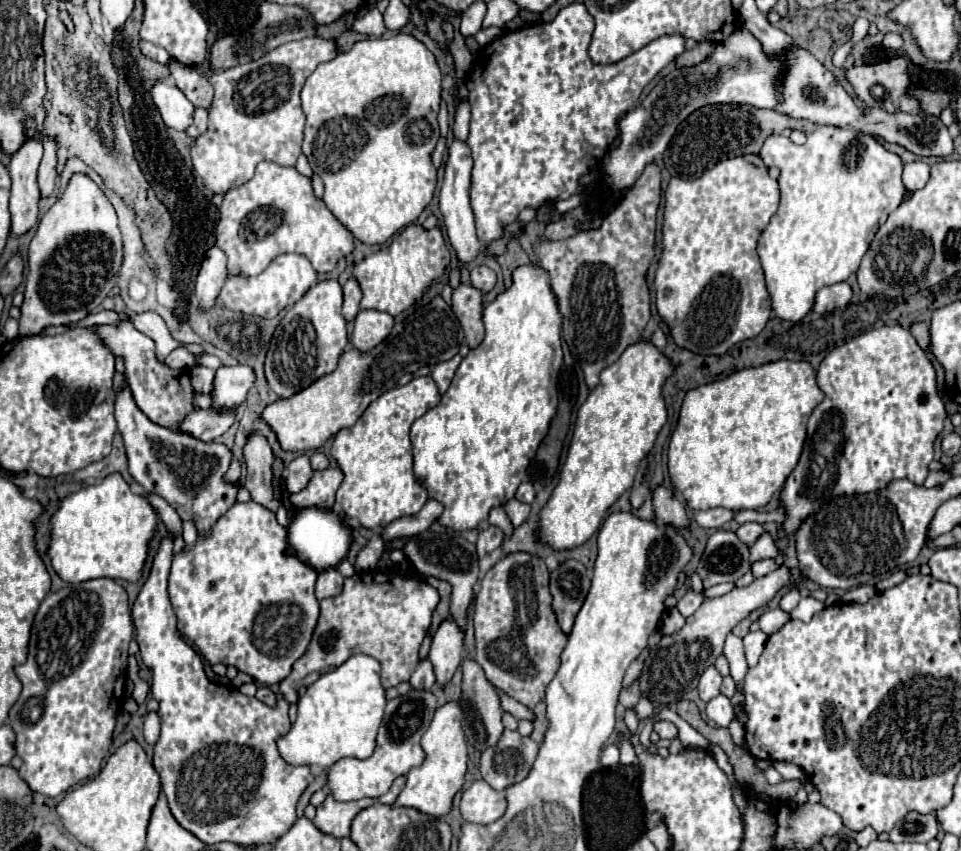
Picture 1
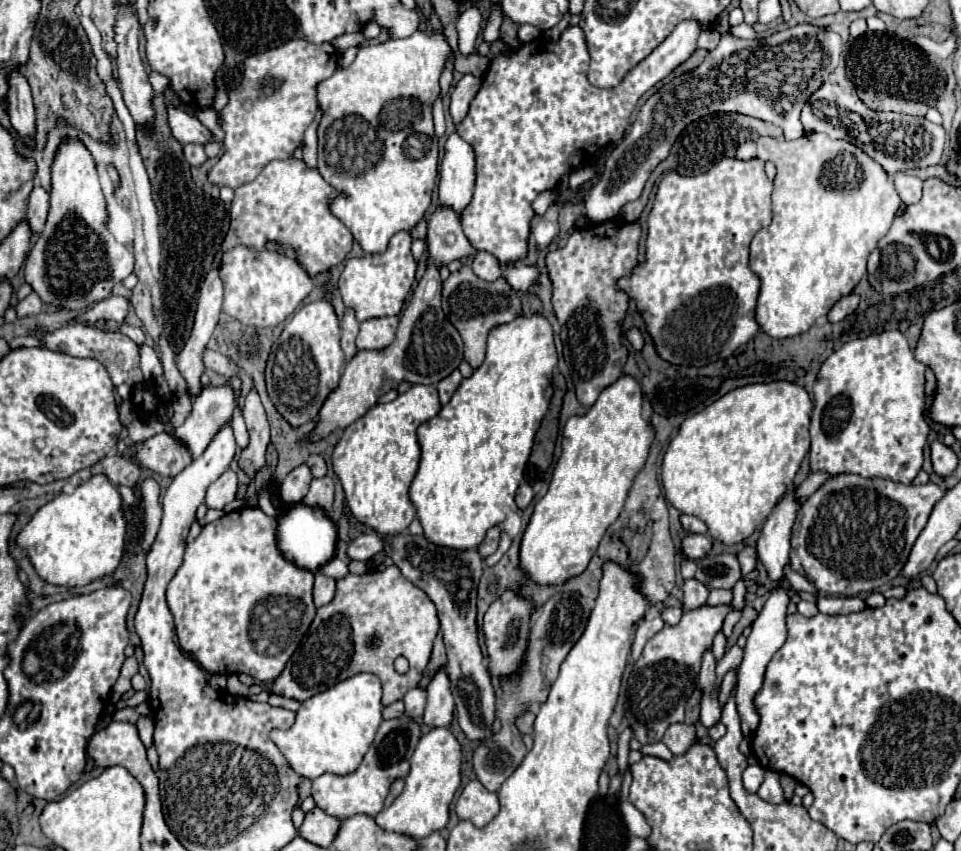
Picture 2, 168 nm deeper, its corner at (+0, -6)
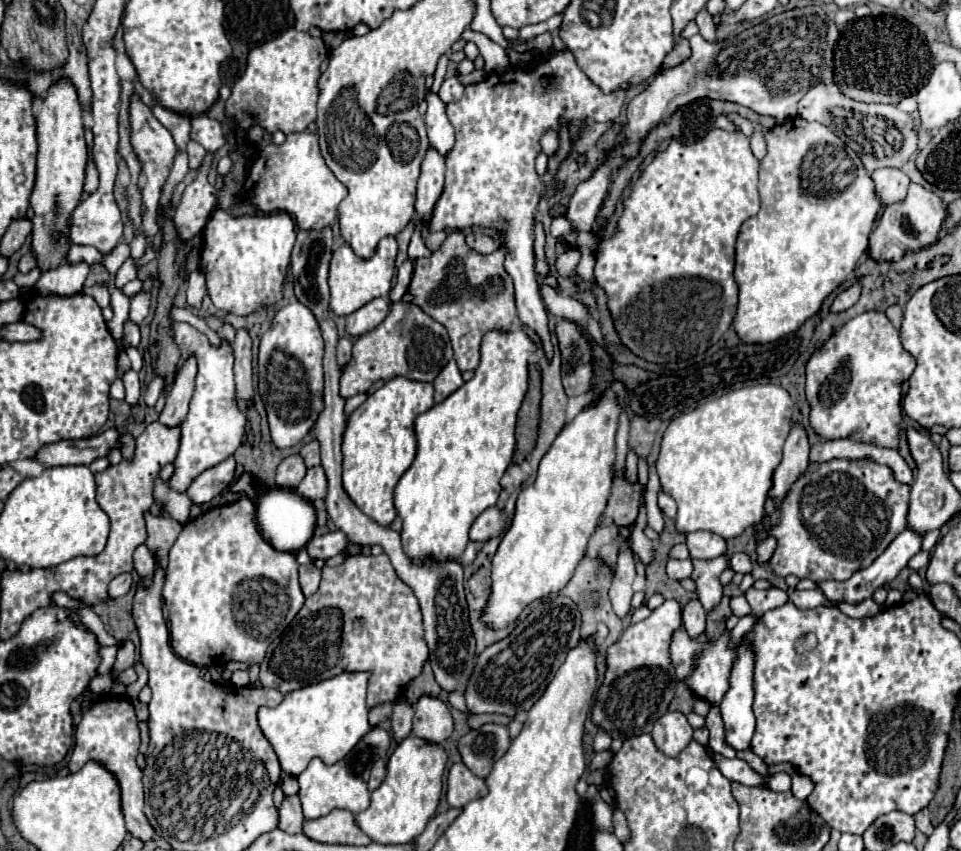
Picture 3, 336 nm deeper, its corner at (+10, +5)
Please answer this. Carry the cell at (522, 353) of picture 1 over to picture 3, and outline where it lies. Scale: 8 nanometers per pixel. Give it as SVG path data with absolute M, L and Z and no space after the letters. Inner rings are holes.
M490 331L488 335L484 335L482 339L482 357L480 357L480 365L476 369L476 375L464 383L464 387L460 387L458 391L454 391L446 401L434 405L430 411L422 413L418 419L416 419L416 439L418 439L418 453L416 453L416 459L414 463L410 465L410 469L402 475L402 479L398 481L396 489L394 489L394 507L396 507L396 513L398 517L402 519L402 545L404 545L404 551L406 555L422 565L424 561L458 561L466 549L466 543L468 543L468 531L470 531L470 525L474 523L474 519L488 507L496 505L498 501L498 495L502 491L500 487L500 479L508 467L512 463L512 453L514 453L514 427L516 427L516 413L522 405L522 399L526 395L526 389L528 389L528 357L536 351L536 345L530 341L530 337L524 333L524 331L510 331L508 335L500 333L500 331Z

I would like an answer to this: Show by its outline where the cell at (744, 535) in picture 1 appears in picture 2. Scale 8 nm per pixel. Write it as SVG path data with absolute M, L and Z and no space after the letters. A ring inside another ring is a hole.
M744 546L744 548L738 552L738 560L740 560L740 566L742 566L742 574L746 576L750 570L756 568L756 562L758 562L756 548L754 548L754 546Z

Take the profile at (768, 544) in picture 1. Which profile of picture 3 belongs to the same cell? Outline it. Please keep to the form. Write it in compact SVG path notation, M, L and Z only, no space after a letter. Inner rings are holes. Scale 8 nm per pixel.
M906 529L906 531L902 531L902 533L900 533L900 535L886 547L886 551L884 551L880 557L876 557L876 559L872 561L870 567L856 571L856 575L852 575L852 577L846 579L844 583L840 583L840 581L820 583L820 591L822 591L828 599L832 599L832 601L836 601L836 603L846 601L846 603L858 605L858 603L862 603L864 599L870 599L870 597L874 595L876 589L888 585L888 583L890 583L890 581L892 581L892 579L906 567L908 559L910 559L912 555L920 553L920 541L922 541L920 535L912 535L912 531Z

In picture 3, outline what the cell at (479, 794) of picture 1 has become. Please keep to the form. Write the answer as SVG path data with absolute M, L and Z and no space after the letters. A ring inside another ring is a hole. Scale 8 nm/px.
M454 763L448 771L448 803L450 807L464 807L472 799L484 795L486 783L484 779L476 777L464 763Z

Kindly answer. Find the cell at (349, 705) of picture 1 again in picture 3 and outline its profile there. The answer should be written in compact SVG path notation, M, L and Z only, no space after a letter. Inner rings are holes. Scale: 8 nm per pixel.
M340 673L288 693L278 707L258 709L258 725L288 775L300 775L314 757L320 757L326 765L338 763L370 731L366 681L368 673Z

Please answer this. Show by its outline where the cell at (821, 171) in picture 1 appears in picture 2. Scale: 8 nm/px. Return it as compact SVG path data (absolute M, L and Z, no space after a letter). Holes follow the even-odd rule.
M810 132L794 142L760 138L758 158L774 162L778 174L772 194L772 224L758 230L750 246L750 268L762 282L756 320L772 338L798 336L820 316L828 314L830 306L834 306L840 296L850 294L862 280L868 254L890 230L902 200L894 188L894 180L874 158L858 146L846 140L832 140L826 134Z

